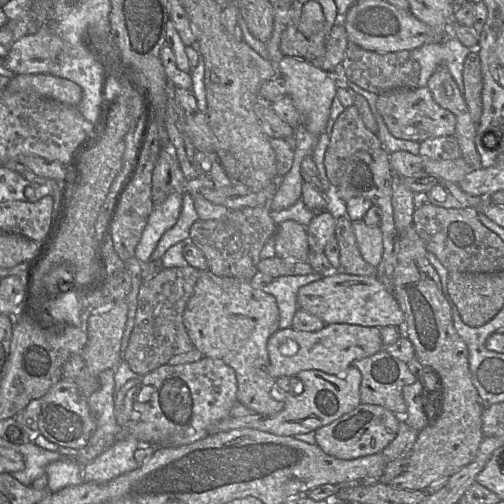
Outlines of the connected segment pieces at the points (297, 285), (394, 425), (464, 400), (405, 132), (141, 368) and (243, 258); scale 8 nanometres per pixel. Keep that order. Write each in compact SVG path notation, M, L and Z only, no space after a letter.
M313 273L304 276L286 276L274 278L262 291L271 296L279 312L278 330L290 329L297 311L297 293L301 287L309 285L322 276Z
M360 404L351 412L315 430L316 445L326 454L343 460L381 453L396 437L400 418L380 405Z
M413 226L400 235L393 296L405 316L404 335L413 344L419 362L437 376L440 394L431 422L419 432L408 455L407 469L389 485L396 489L430 493L439 486L437 483L447 481L475 459L484 439L482 414L485 406L472 381L468 347L454 327L441 279L426 254L427 249Z
M428 87L383 92L377 95L376 107L391 134L398 139L420 143L430 138L453 136L455 132L455 115L433 99Z
M190 266L162 269L158 275L141 284L134 327L123 354L123 361L131 371L144 376L167 364L173 356L194 349L183 324L183 313L200 273Z
M268 206L229 210L223 220L197 220L190 229L188 243L202 252L209 273L219 278L249 282L258 272L262 248L273 238L276 229Z

